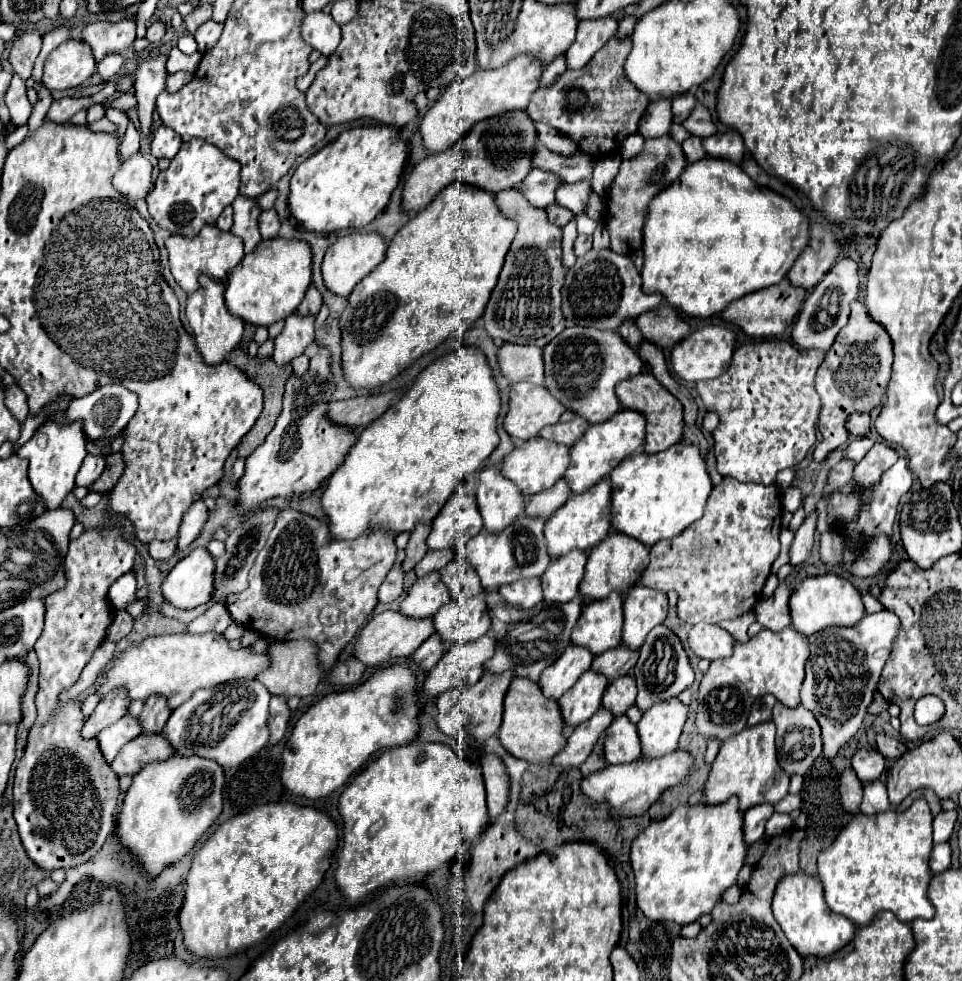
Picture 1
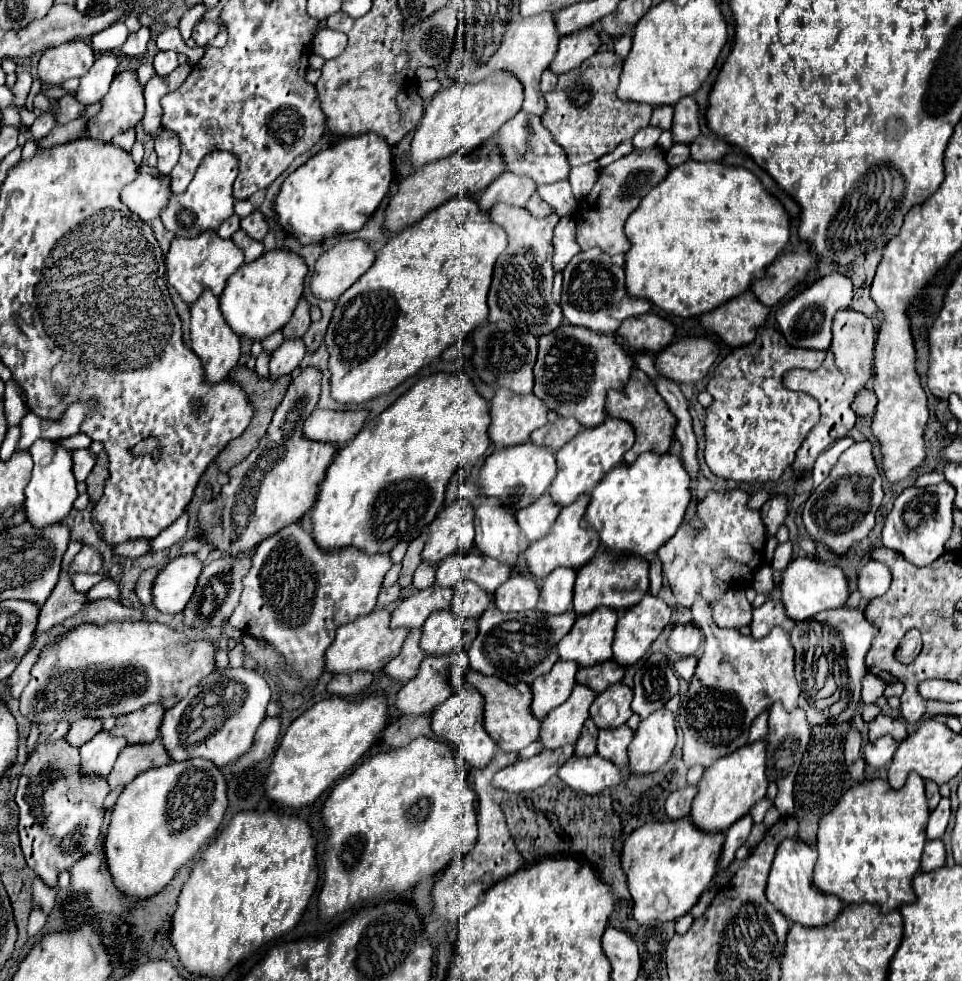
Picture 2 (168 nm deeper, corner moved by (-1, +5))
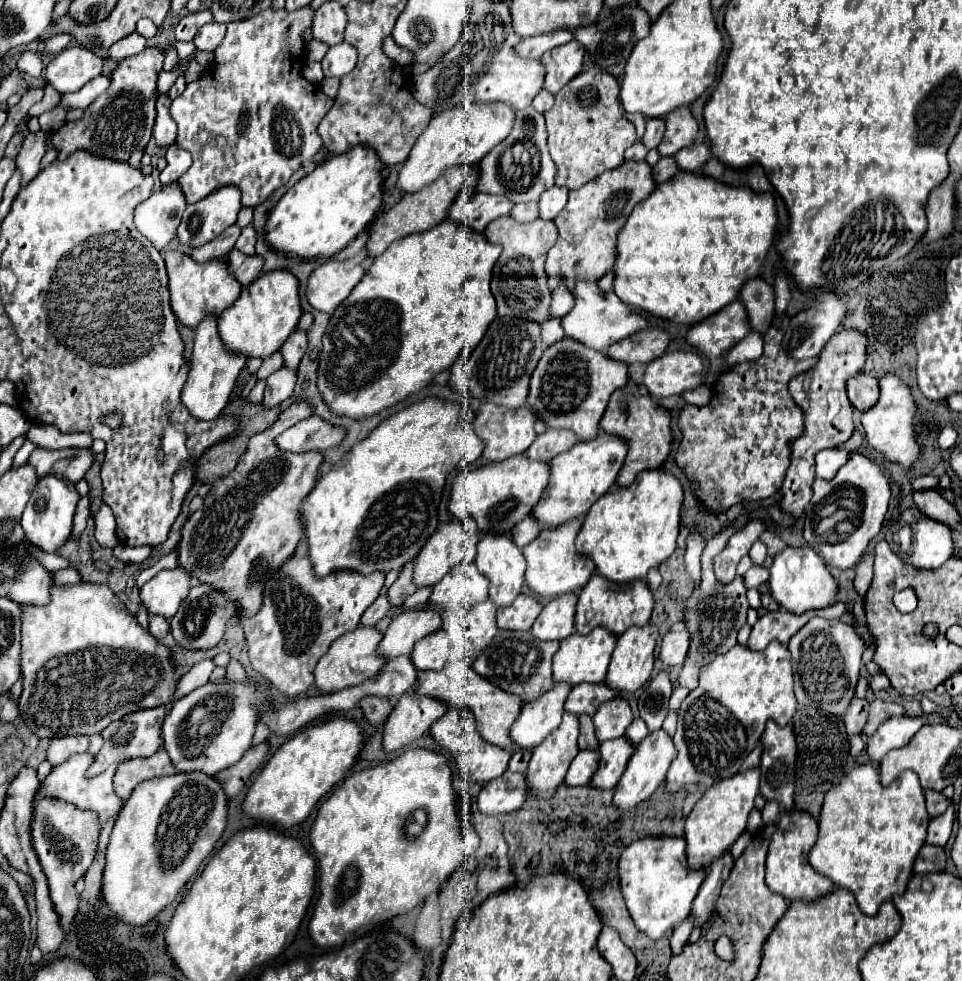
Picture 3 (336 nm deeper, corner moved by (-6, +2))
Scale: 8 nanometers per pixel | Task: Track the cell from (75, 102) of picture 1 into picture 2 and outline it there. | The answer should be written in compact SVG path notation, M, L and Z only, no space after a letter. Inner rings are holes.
M43 112L43 114L35 120L35 124L31 126L31 134L33 134L35 138L45 138L45 136L53 130L53 126L55 126L55 116L49 114L49 112Z

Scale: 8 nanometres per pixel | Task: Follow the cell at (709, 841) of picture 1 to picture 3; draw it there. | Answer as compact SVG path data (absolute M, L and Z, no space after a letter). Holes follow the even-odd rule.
M644 837L628 845L620 857L620 887L628 911L640 931L660 939L678 923L690 917L692 901L706 879L706 871L692 869L686 857L684 837Z

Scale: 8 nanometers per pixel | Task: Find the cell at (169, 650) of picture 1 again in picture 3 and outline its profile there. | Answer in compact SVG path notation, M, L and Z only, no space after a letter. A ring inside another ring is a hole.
M80 583L74 587L58 587L52 585L52 601L44 607L34 607L34 605L22 605L22 675L24 675L24 691L18 699L20 705L20 715L22 721L28 725L32 733L38 737L66 737L66 735L92 735L102 729L106 729L112 721L122 719L128 713L134 713L138 709L150 709L150 707L160 707L160 705L170 705L174 701L174 691L178 687L180 677L176 675L178 669L172 665L172 653L170 649L160 643L154 635L150 635L140 623L136 621L134 615L128 613L128 609L122 605L122 601L106 587L98 583Z

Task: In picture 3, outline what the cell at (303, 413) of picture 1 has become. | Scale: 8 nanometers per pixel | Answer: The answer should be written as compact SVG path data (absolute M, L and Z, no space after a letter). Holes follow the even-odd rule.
M308 399L292 403L286 411L280 413L278 421L266 431L258 433L250 439L244 457L238 461L236 469L228 473L224 479L218 479L210 493L204 499L204 507L190 515L186 525L182 527L182 541L178 545L178 563L188 569L202 583L210 583L226 593L228 599L238 603L238 611L242 615L254 615L262 605L262 587L268 581L270 573L276 571L294 551L304 535L304 523L300 515L300 505L314 489L318 481L318 467L322 465L322 453L286 453L274 445L278 433L290 429L290 425L310 417L314 413L314 405Z

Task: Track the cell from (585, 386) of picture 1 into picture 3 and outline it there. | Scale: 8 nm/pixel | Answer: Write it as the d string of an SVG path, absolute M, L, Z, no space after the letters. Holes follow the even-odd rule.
M564 337L556 343L552 343L542 353L542 359L538 361L538 367L532 373L528 407L534 409L538 413L538 417L546 421L548 427L552 427L552 429L570 429L578 435L580 441L588 441L588 439L594 439L600 431L600 419L606 411L610 395L626 383L628 383L628 365L626 363L618 363L602 351L594 351L594 349L582 345L580 341L570 341L568 337Z

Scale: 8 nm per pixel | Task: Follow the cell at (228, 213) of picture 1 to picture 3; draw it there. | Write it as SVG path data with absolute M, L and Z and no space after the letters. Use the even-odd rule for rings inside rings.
M232 225L222 235L218 235L214 241L210 241L210 243L194 249L192 257L196 261L200 261L200 263L204 263L208 259L222 259L222 257L226 257L234 249L234 245L238 241L238 233L240 233L240 227Z

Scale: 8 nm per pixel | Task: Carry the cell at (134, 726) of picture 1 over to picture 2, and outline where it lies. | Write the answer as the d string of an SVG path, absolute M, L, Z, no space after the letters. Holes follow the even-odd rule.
M99 732L79 748L81 760L79 760L79 774L81 776L99 776L107 778L113 770L113 764L119 756L119 752L127 746L125 738L111 736L109 732Z

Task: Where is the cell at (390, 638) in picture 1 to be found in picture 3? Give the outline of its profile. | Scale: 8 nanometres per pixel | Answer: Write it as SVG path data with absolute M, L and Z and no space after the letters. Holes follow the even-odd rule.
M358 625L354 631L338 637L338 641L334 641L334 645L330 645L328 653L318 661L318 665L314 669L316 687L322 693L334 693L334 691L342 691L346 687L360 685L362 681L374 677L386 663L386 657L382 657L378 653L380 641L382 641L382 633L376 627L364 627L364 625Z

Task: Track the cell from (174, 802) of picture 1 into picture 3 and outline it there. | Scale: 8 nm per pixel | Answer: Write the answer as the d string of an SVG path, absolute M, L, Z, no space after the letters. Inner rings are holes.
M190 771L142 781L124 803L106 849L102 895L112 913L130 925L154 919L212 853L226 817L228 797L216 777Z

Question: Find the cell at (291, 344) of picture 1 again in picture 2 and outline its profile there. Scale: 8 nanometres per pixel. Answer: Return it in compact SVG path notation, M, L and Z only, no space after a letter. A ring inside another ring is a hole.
M285 340L279 350L273 352L269 360L269 380L279 380L299 368L305 354L303 340Z

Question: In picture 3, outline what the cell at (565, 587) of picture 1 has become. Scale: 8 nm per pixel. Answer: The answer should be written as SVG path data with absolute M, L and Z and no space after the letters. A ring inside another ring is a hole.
M566 593L562 597L550 599L540 617L532 627L532 635L540 641L546 639L566 639L574 633L574 611L576 611L576 593Z

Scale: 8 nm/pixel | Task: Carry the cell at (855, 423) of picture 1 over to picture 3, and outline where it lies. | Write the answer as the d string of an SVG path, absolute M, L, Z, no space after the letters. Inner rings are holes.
M860 373L852 379L848 379L848 399L858 411L870 409L874 401L878 401L878 379L870 377L866 373Z

